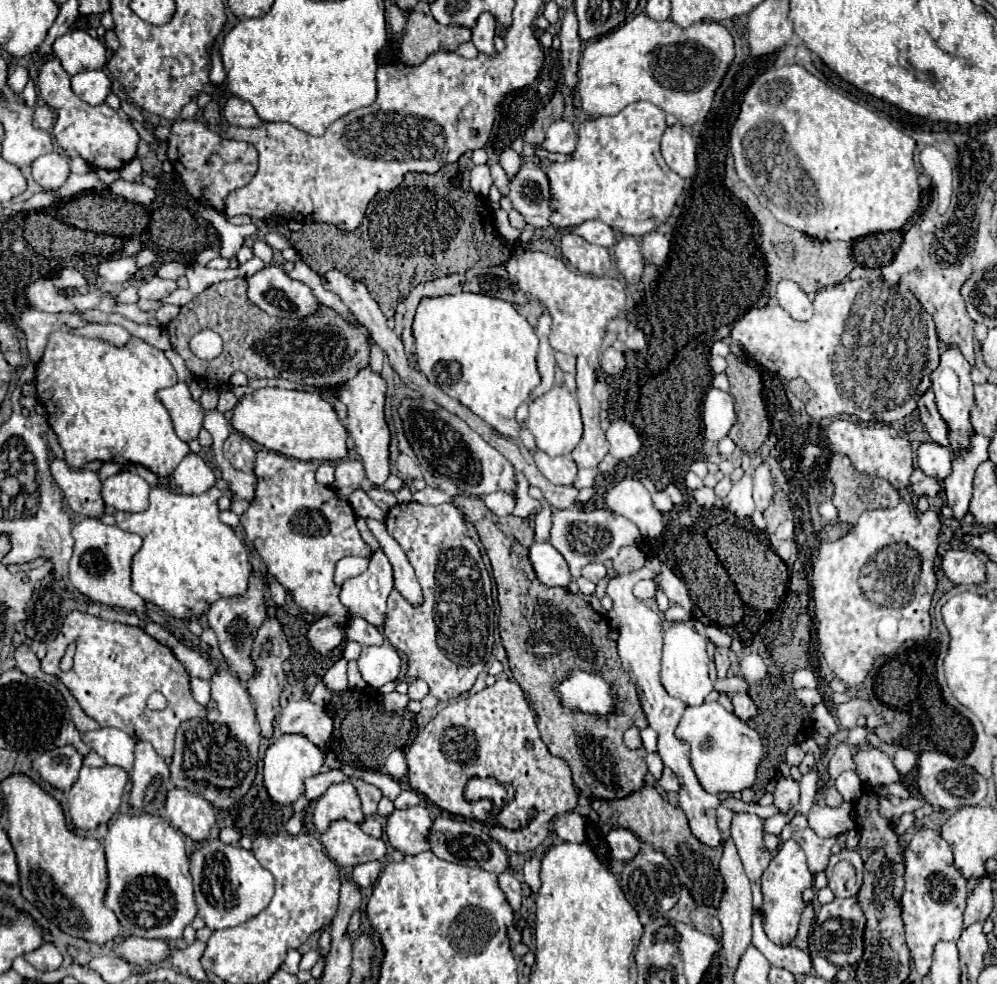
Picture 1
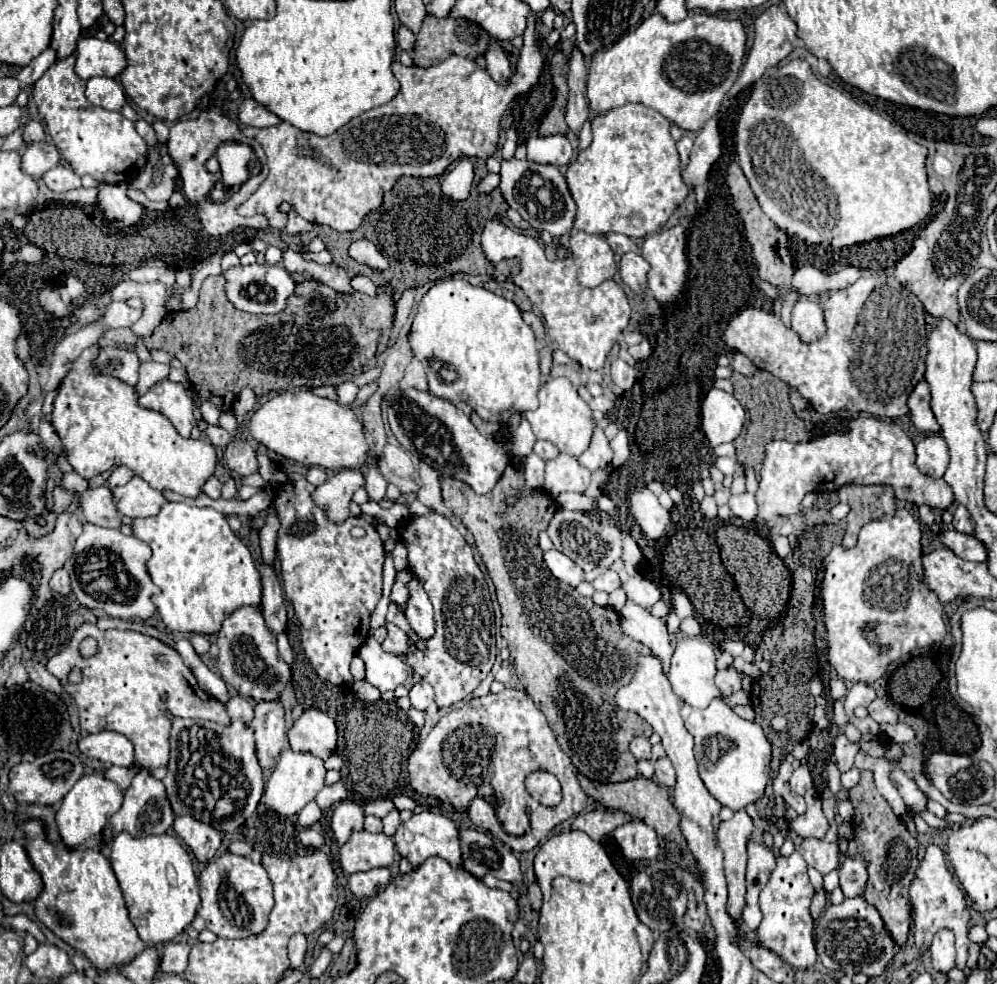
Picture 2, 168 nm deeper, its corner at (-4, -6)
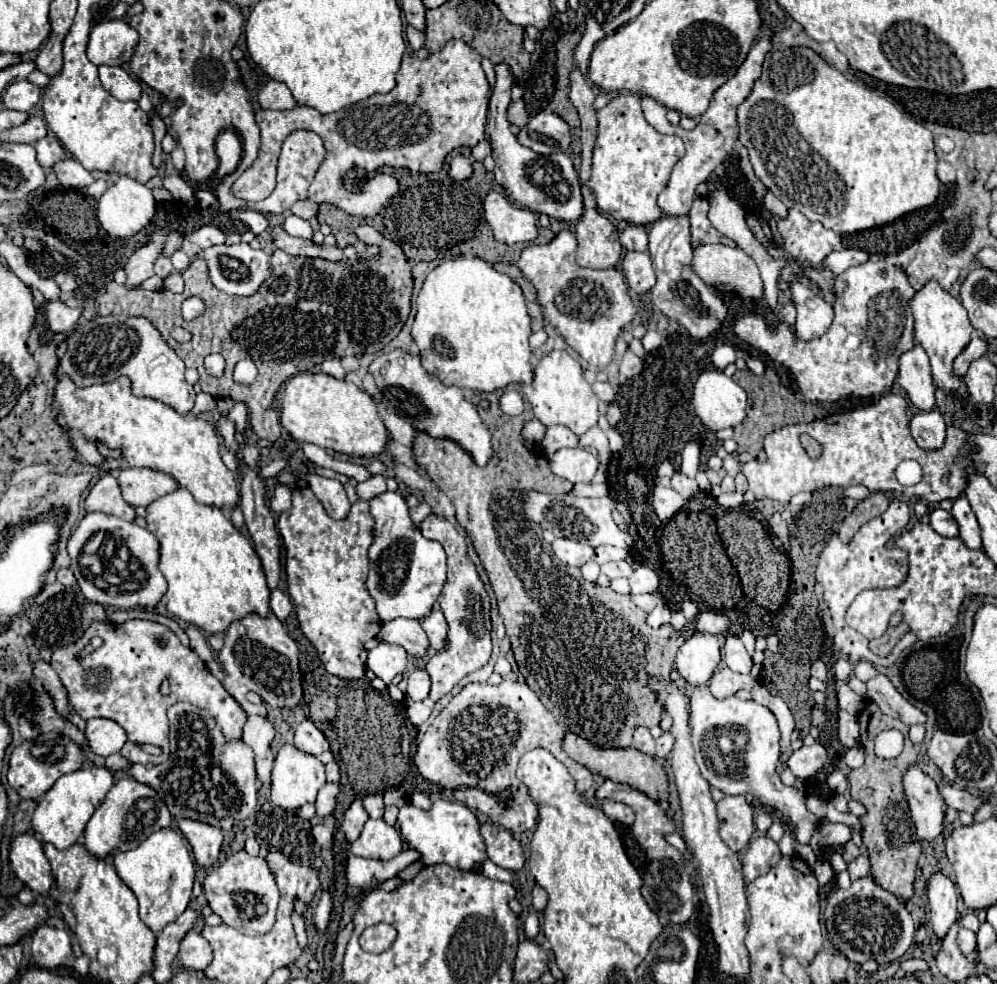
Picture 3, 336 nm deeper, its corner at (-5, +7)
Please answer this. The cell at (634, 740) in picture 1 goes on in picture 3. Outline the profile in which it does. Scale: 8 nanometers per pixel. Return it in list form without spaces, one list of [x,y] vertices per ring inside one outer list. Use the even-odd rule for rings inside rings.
[[[639,726],[639,728],[635,730],[635,736],[633,736],[633,748],[641,750],[641,752],[645,752],[645,754],[649,754],[649,756],[655,754],[655,740],[653,740],[653,736],[649,734],[649,728]]]

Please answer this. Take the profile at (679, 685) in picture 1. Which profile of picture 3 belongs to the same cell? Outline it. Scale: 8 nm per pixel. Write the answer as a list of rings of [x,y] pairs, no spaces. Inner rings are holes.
[[[695,632],[677,650],[677,670],[691,684],[705,684],[719,664],[719,640],[713,634]]]

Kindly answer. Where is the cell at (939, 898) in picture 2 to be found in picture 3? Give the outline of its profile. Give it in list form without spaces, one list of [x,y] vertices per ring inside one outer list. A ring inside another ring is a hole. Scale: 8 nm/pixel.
[[[961,930],[959,936],[957,936],[957,942],[959,942],[959,948],[961,952],[967,956],[971,954],[975,948],[977,948],[977,940],[975,940],[975,934],[969,932],[969,930]]]

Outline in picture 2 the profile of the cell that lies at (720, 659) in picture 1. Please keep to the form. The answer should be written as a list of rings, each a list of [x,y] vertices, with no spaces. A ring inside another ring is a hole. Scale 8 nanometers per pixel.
[[[728,669],[728,671],[718,671],[716,673],[716,685],[720,689],[720,699],[726,699],[730,697],[732,693],[736,693],[740,689],[740,675],[734,671],[734,669]]]

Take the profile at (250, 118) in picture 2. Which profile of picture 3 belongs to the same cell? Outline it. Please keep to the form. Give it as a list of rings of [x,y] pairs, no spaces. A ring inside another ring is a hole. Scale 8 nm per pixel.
[[[269,80],[259,90],[257,100],[259,100],[261,108],[269,108],[269,110],[291,110],[297,106],[289,88],[283,82],[275,82],[275,80]]]

